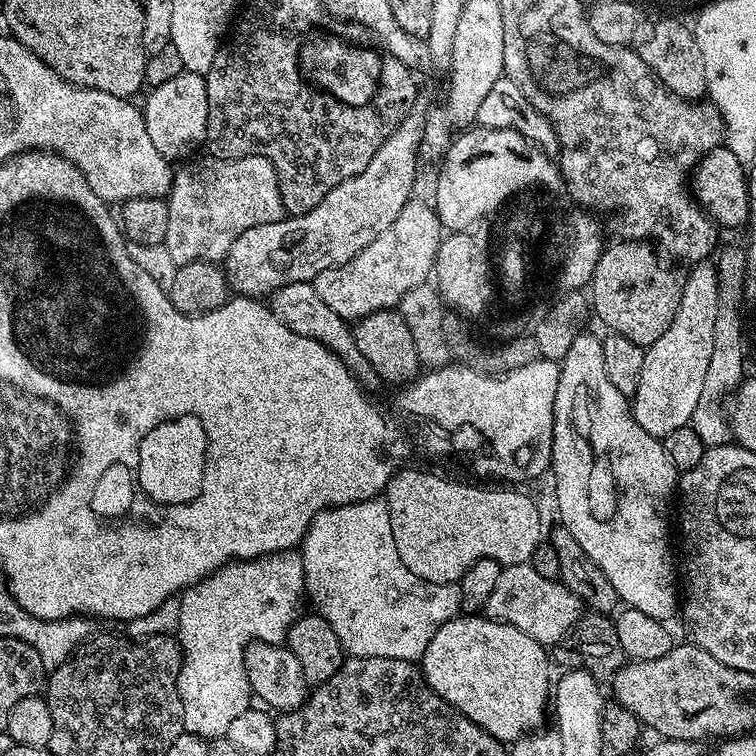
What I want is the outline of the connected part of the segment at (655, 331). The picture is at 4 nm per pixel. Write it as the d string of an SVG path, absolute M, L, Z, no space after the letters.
M629 239L623 243L613 248L612 245L605 247L601 252L600 261L598 266L594 266L590 281L590 308L596 311L597 318L615 335L625 336L630 338L630 342L647 346L658 342L666 326L674 322L682 280L679 275L676 277L670 269L663 268L656 261L657 253L651 243Z

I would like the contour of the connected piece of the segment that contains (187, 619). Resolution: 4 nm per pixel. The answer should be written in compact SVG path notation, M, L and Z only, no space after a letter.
M299 551L276 552L273 556L261 556L259 560L238 560L234 568L240 572L276 572L276 620L270 613L264 612L264 592L260 588L239 588L228 570L213 572L200 583L184 589L179 597L180 613L174 629L175 639L180 645L180 673L176 679L180 701L184 707L184 731L193 732L211 742L217 736L227 736L230 722L250 708L254 697L252 687L244 665L244 650L249 644L275 644L287 641L290 626L302 615L303 604L306 604L304 586L304 567Z

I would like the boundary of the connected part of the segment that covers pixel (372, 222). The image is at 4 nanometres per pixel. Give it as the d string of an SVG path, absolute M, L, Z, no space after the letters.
M413 110L397 126L394 134L390 134L390 138L386 138L386 142L378 146L378 154L370 158L370 166L366 166L362 174L334 186L334 190L330 190L330 194L326 194L326 198L322 198L322 202L318 202L314 210L301 216L288 216L278 222L250 226L246 234L238 234L234 246L230 246L227 256L222 261L224 273L228 275L229 289L238 296L264 298L287 284L311 282L318 274L322 274L322 270L330 270L335 264L350 262L350 258L366 250L366 246L370 246L370 242L374 242L374 238L378 238L382 230L387 230L390 222L394 222L394 218L398 218L398 214L402 214L409 200L413 199L412 187L416 184L416 156L421 155L420 143L425 119L423 111L420 113L420 110Z

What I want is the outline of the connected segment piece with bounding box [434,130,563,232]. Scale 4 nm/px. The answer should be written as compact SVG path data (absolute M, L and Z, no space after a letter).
M468 131L459 133L449 144L447 152L442 157L444 165L440 168L440 177L436 180L436 200L434 207L436 217L445 229L453 232L461 232L472 224L479 224L491 212L499 213L504 207L503 198L509 194L511 189L519 188L521 184L528 184L529 181L539 181L541 184L551 185L556 188L558 183L563 181L560 177L560 169L557 161L553 159L550 166L534 166L534 162L516 162L508 156L508 148L500 142L494 142L494 136L490 134L478 134L478 144L482 150L470 146L468 150Z

